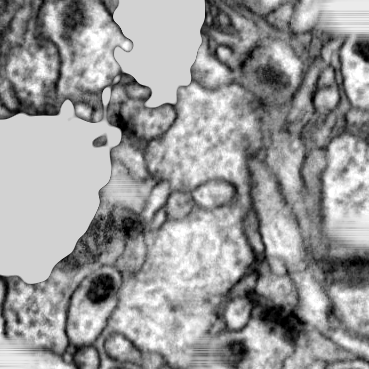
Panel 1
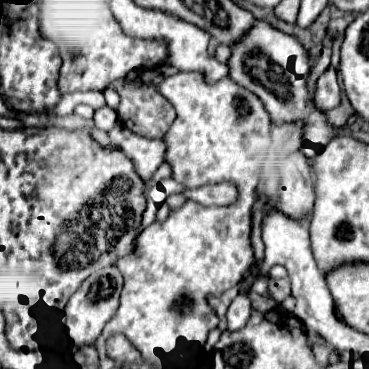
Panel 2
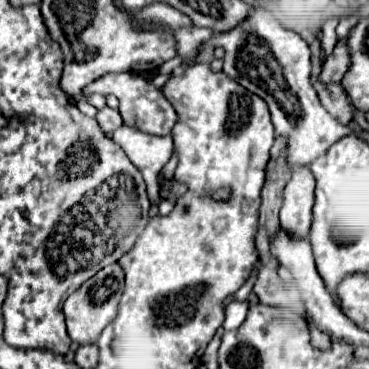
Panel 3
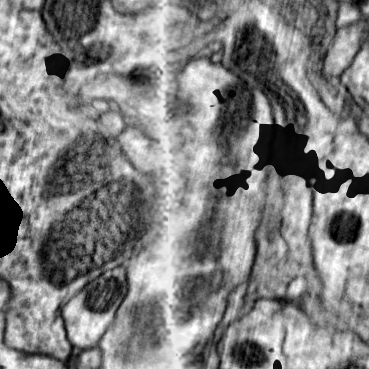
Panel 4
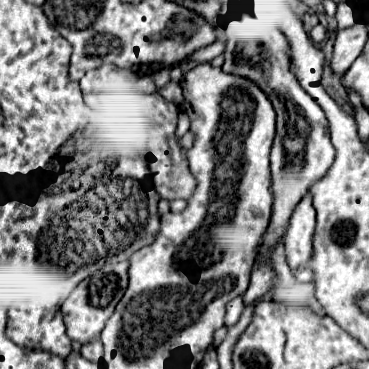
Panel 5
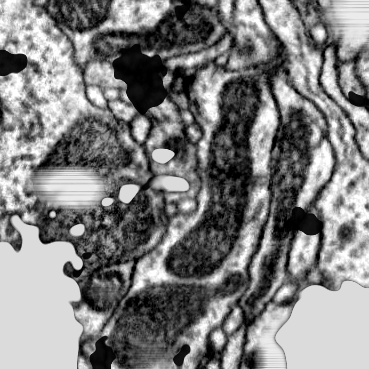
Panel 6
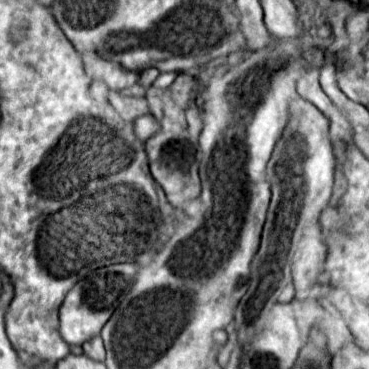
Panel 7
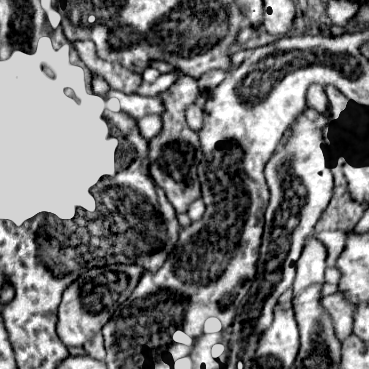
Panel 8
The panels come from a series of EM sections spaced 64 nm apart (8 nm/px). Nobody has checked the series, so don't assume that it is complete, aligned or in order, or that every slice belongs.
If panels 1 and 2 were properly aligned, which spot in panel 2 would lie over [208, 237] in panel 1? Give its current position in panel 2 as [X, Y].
[208, 237]

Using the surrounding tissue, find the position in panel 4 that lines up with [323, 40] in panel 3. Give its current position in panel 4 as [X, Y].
[323, 35]

